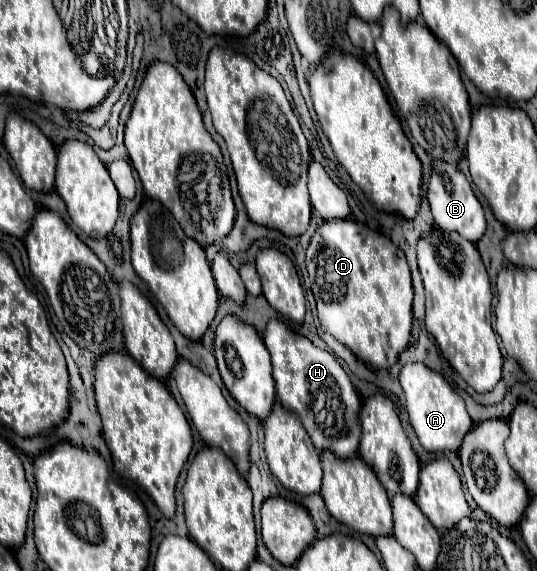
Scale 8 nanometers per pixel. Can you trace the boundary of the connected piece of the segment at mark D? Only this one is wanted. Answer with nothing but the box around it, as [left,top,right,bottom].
[306,219,412,371]

